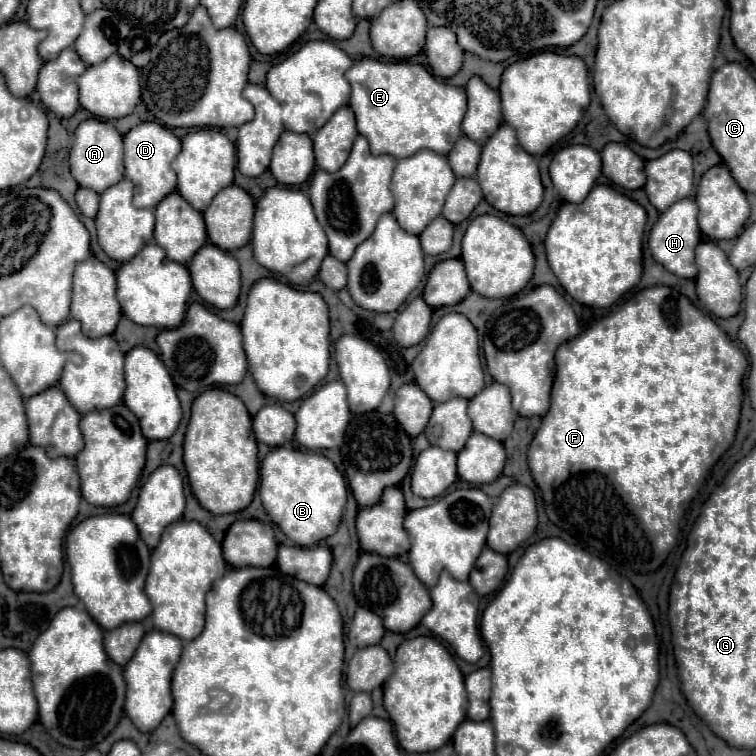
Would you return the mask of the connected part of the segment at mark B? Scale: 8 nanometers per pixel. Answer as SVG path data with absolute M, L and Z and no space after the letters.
M293 447L271 449L261 461L261 501L273 523L297 545L311 547L331 537L347 503L347 483L331 459Z

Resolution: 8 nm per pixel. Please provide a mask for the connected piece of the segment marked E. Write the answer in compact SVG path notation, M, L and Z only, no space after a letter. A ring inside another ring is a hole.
M363 57L353 63L347 71L347 81L351 83L349 107L357 117L357 131L369 139L373 155L393 155L397 159L411 157L415 151L431 149L439 155L447 155L451 147L461 137L461 121L467 111L467 95L463 87L453 87L439 83L423 65L413 63L383 63L377 59Z

